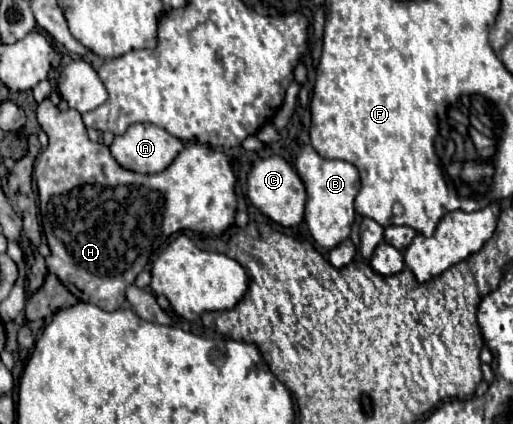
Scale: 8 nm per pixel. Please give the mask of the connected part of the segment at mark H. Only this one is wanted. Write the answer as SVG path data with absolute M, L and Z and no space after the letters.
M49 99L38 104L37 120L49 135L47 149L35 161L35 179L39 191L41 223L51 247L47 269L83 303L93 303L103 311L117 311L125 303L125 289L143 271L147 261L167 239L183 229L219 237L235 221L237 195L233 157L205 145L187 145L175 161L161 173L143 175L121 167L105 143L93 143L87 137L81 114L75 109L59 111Z

